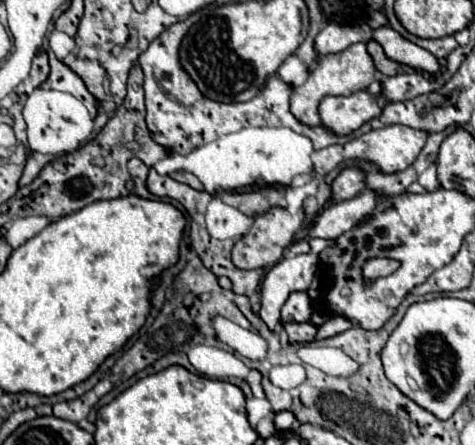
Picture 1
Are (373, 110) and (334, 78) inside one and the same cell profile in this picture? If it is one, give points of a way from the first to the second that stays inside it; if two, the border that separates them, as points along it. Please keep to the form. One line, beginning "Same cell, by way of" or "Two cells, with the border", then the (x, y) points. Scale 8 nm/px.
Two cells, with the border (321, 125), (318, 107), (321, 103), (321, 100), (323, 100), (324, 97), (350, 96), (351, 94), (360, 92), (361, 90), (365, 91)

